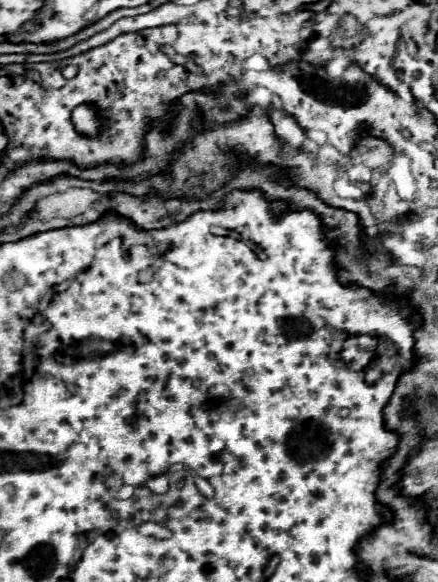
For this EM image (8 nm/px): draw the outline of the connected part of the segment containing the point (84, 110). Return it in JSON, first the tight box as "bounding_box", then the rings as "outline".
{"bounding_box":[71,104,103,136],"outline":[[[87,104],[77,106],[73,110],[71,118],[73,118],[73,124],[75,124],[77,132],[81,132],[85,136],[95,136],[103,128],[103,122],[101,122],[97,110],[93,106],[87,106]]]}

